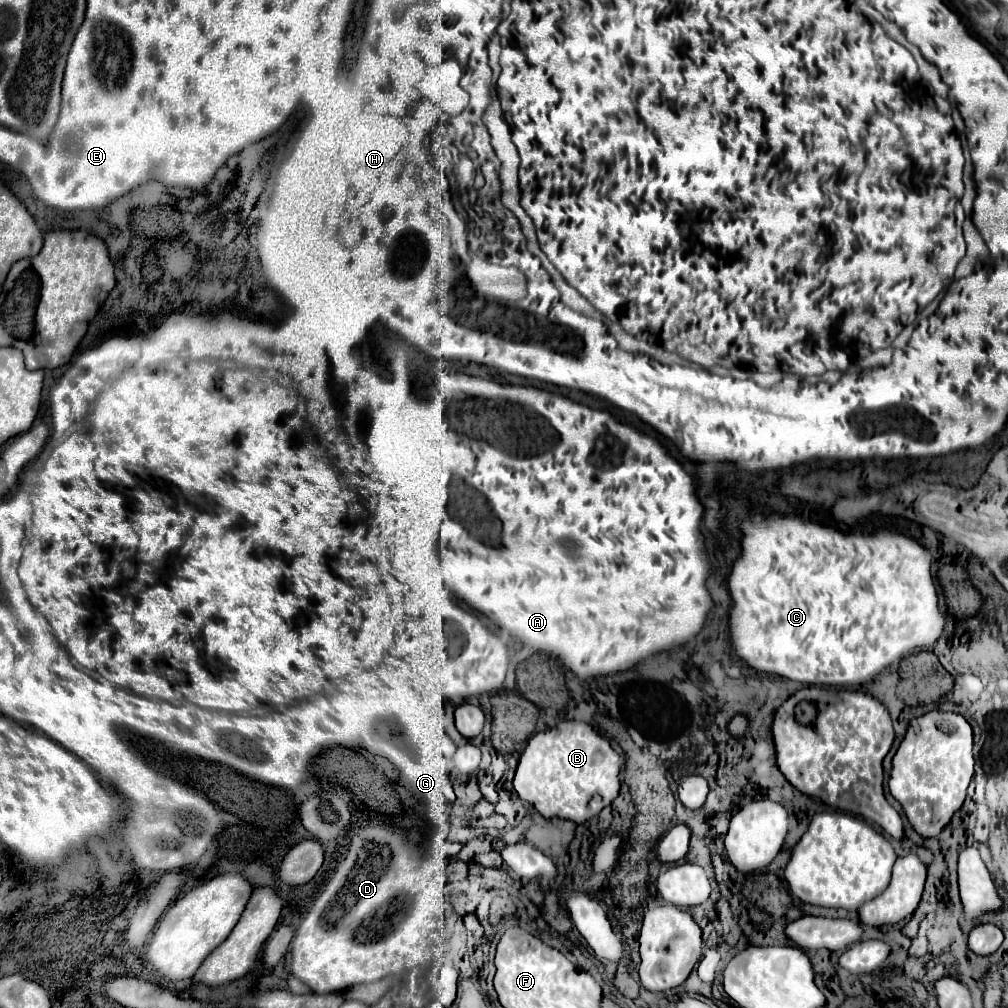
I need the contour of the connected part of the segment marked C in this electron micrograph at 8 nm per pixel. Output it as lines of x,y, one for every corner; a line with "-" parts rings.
755,516
751,522
741,524
743,530
743,554
741,558
733,564
733,572
729,578
729,588
731,588
731,598
733,598
733,612
731,612
731,644
737,650
737,654
753,668
769,674
777,674
801,684
813,684
813,686
838,686
856,687
877,676
883,668
889,664
900,660
903,656
913,652
915,649
924,650
935,642
945,624
945,614
939,608
939,594
937,588
931,580
931,554
919,546
915,540
905,538
901,534
889,534
889,532
879,532
873,536
863,536
863,534
847,534
843,536
837,530
823,528
817,524
803,522
799,518
781,518
781,516
771,516
771,518
761,518

